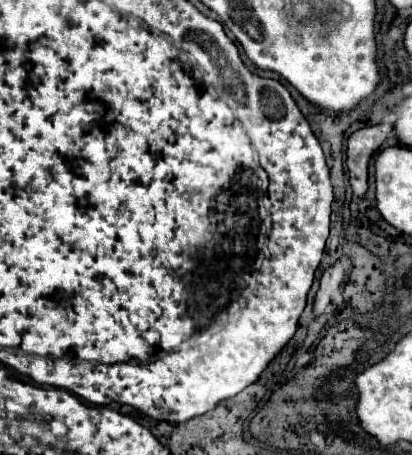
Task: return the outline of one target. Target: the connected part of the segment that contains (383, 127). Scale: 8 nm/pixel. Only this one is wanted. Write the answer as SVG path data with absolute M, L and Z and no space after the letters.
M384 121L378 125L362 127L348 137L346 143L346 165L350 175L350 185L356 195L364 195L368 189L368 161L372 153L384 143L386 135L392 131L392 123Z

